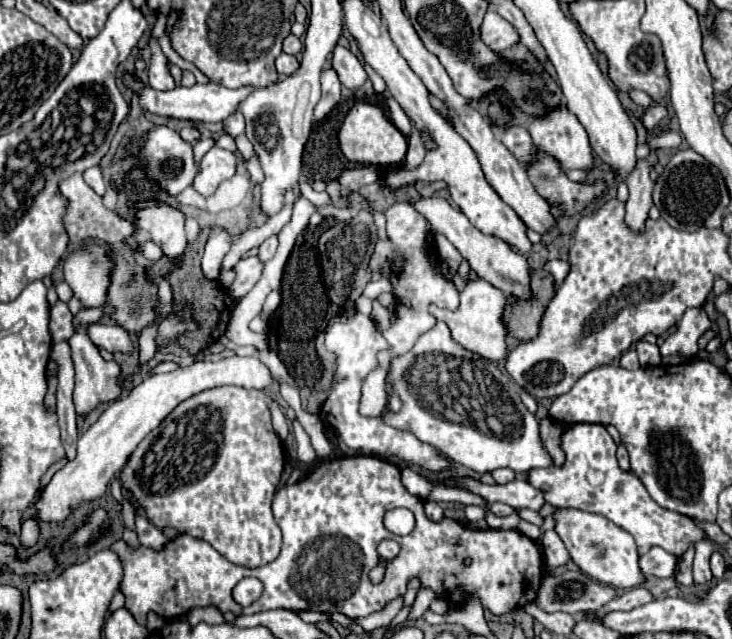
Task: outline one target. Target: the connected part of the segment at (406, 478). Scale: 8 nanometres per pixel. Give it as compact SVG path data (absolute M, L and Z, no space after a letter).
M404 468L402 470L402 484L406 486L406 490L412 494L412 496L418 496L418 498L426 498L430 494L430 490L434 488L428 480L424 480L422 476L418 476L414 470L410 468Z

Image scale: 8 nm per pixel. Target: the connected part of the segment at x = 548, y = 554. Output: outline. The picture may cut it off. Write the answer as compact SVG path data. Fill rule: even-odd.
M554 530L544 532L540 538L540 544L542 544L542 554L544 554L544 566L548 570L564 566L570 560L566 546L562 544L560 536Z

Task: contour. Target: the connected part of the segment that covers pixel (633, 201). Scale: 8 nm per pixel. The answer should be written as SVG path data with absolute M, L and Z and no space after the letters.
M650 150L646 158L636 160L636 168L626 176L626 186L630 190L630 198L626 202L626 224L632 230L642 230L648 218L648 210L652 206L652 180L650 170L658 162L656 150Z

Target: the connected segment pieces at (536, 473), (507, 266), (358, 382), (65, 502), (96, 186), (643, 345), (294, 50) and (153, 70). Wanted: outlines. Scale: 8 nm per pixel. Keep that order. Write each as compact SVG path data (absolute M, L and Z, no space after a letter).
M574 424L574 428L562 434L562 450L566 452L562 468L538 468L528 474L530 484L546 494L548 504L606 516L634 536L640 554L646 554L652 546L660 546L676 556L682 556L690 544L706 538L704 530L700 530L688 516L658 506L648 496L636 474L620 470L616 462L616 444L604 426Z
M430 196L430 198L418 198L418 200L410 200L410 206L416 208L416 212L420 212L432 226L432 232L444 234L454 246L456 250L462 254L462 258L470 264L472 270L476 270L476 274L482 280L488 280L492 286L500 288L504 294L514 294L522 300L528 300L532 296L530 292L530 268L524 256L516 254L504 240L496 238L496 236L488 236L482 234L466 216L460 208L452 206L446 198L440 196Z
M354 314L350 316L344 324L334 322L328 326L326 330L326 348L330 352L336 354L336 370L332 374L332 384L328 390L328 396L322 404L320 416L324 414L326 422L336 430L338 438L354 452L362 452L366 456L378 456L378 458L386 458L386 456L396 456L400 460L404 460L408 466L418 466L422 470L428 472L448 472L452 470L450 460L440 454L436 448L432 448L430 444L420 442L412 432L406 430L398 430L392 428L384 422L384 414L386 412L398 412L402 408L402 400L392 392L392 384L390 378L386 376L386 394L388 394L388 402L382 410L382 414L378 416L362 416L360 410L360 396L362 396L362 384L366 380L366 376L378 368L378 358L376 354L380 350L388 350L388 342L384 340L382 332L376 328L376 324L372 322L370 316L364 314Z
M230 356L218 362L196 362L196 364L178 368L176 372L170 372L170 374L152 374L150 378L134 386L128 396L112 402L96 420L96 424L92 424L78 438L78 456L52 476L50 484L42 490L40 500L36 502L34 516L38 520L62 522L72 512L72 508L76 508L80 502L100 498L106 492L106 486L114 480L114 476L120 474L122 466L126 464L128 456L136 450L140 440L144 440L148 432L158 428L160 422L180 402L188 400L190 396L210 388L228 386L228 384L264 390L266 386L270 386L270 382L272 382L270 370L256 356L250 356L250 358Z
M98 166L88 168L88 170L84 172L84 180L86 180L86 184L88 184L88 186L98 194L98 196L104 196L104 194L106 194L104 176L102 176L102 172L100 172L100 168L98 168Z
M640 340L636 344L636 352L638 352L638 360L640 360L640 364L644 368L652 368L652 366L658 366L662 362L662 356L660 356L656 344L650 344L650 342Z
M290 34L286 40L284 40L284 52L286 54L300 54L302 52L302 42L300 42L300 38L298 36L294 36L294 34Z
M150 38L150 66L148 66L148 82L154 90L172 90L176 88L176 82L168 70L168 58L160 50L158 38Z

